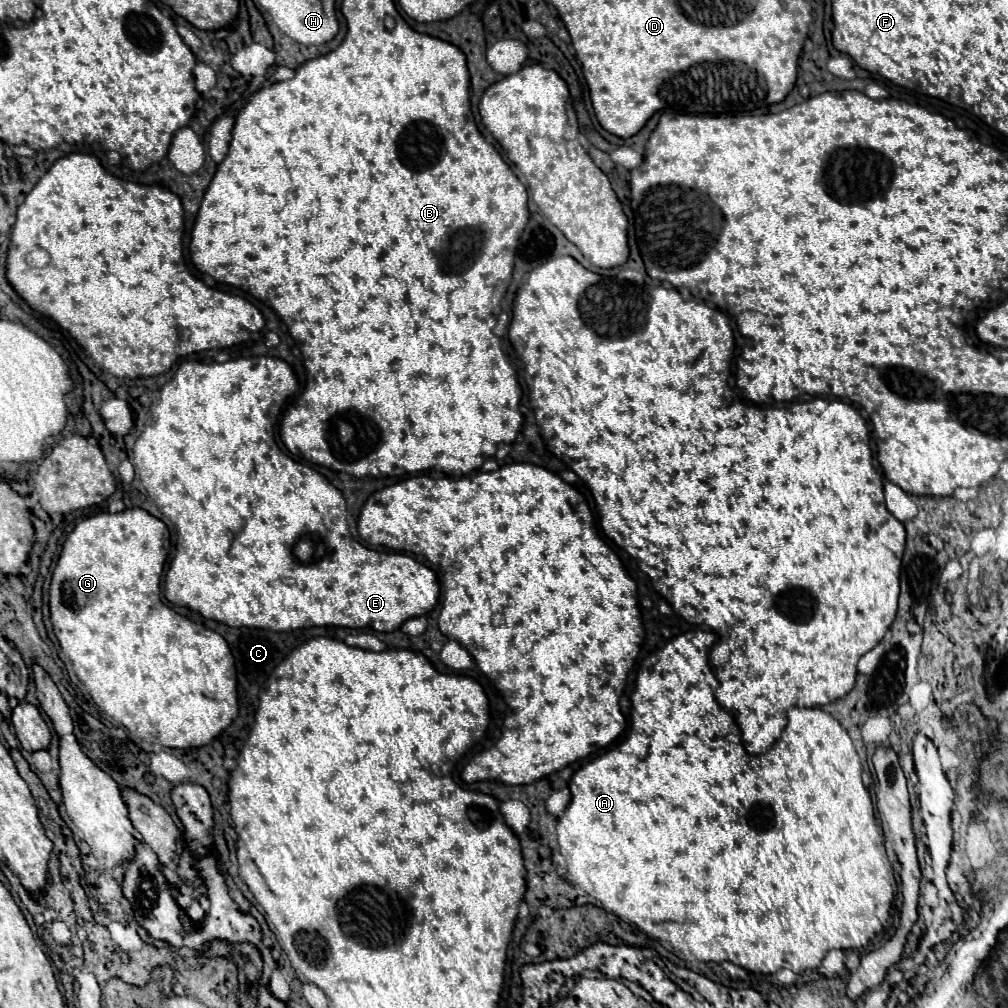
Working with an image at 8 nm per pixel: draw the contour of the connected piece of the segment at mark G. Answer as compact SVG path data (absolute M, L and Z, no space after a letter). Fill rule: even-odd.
M130 508L122 510L116 514L96 514L86 520L76 524L76 528L70 532L66 538L58 564L52 574L52 592L48 598L50 606L50 620L52 620L52 630L60 642L62 652L72 660L72 668L78 676L78 680L88 688L88 692L94 700L94 704L100 708L102 716L113 724L124 726L130 733L129 738L146 752L159 752L168 749L194 749L210 744L216 736L226 729L228 724L236 718L238 714L238 700L236 700L236 670L234 670L234 658L232 652L226 644L226 640L214 632L208 630L202 624L196 624L188 620L186 616L180 616L172 608L168 608L160 600L160 576L164 570L166 556L170 552L170 532L166 524L154 516L150 516L146 510L140 508Z

